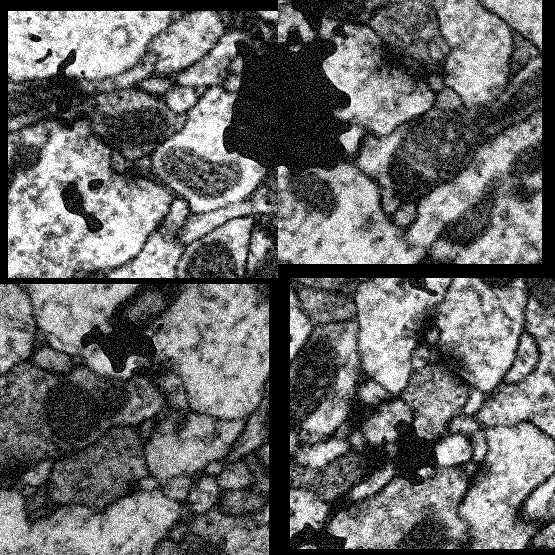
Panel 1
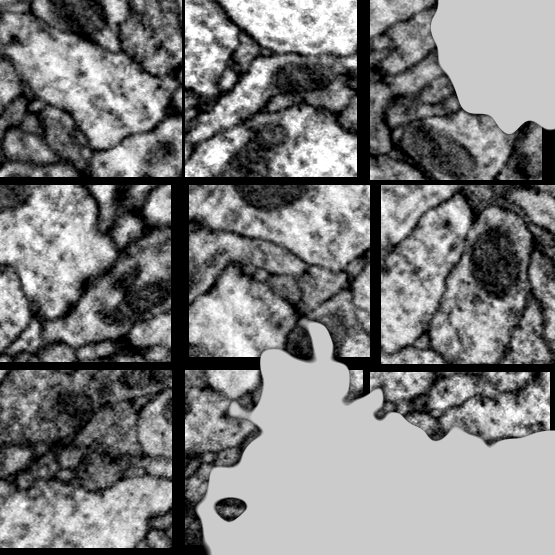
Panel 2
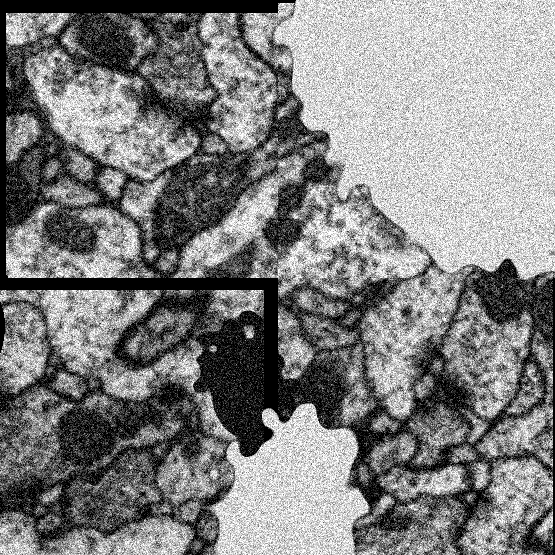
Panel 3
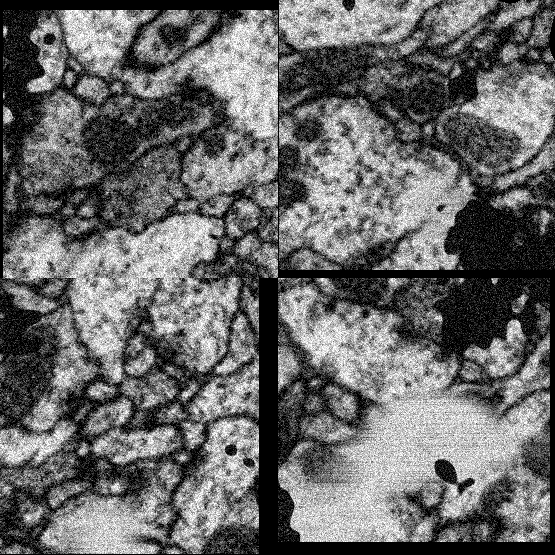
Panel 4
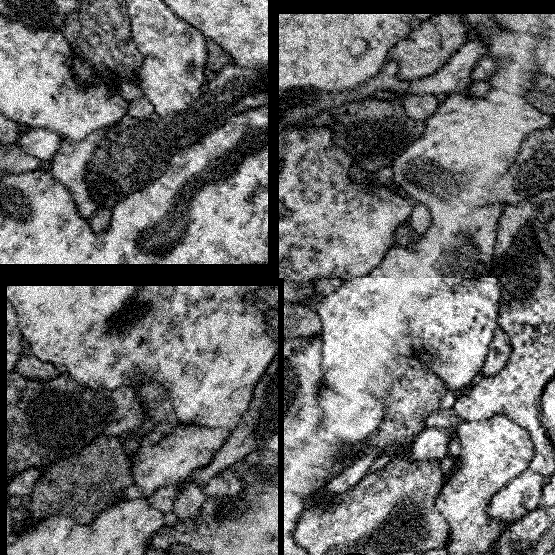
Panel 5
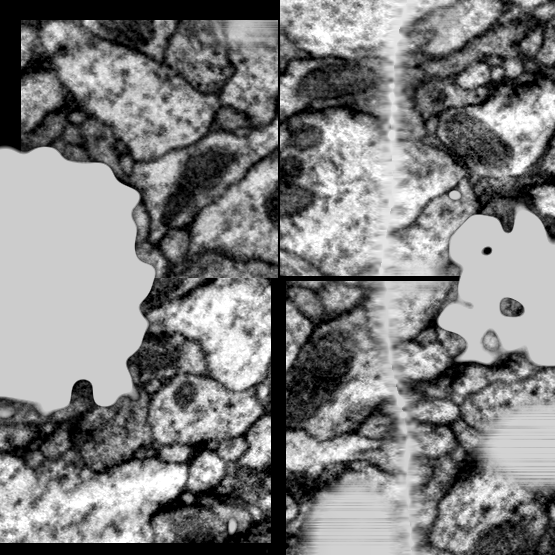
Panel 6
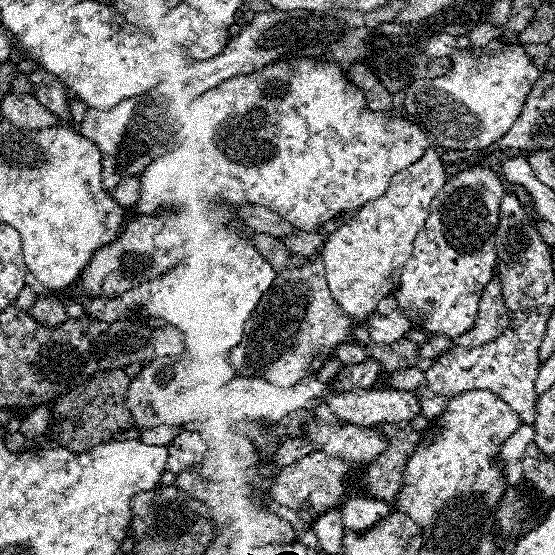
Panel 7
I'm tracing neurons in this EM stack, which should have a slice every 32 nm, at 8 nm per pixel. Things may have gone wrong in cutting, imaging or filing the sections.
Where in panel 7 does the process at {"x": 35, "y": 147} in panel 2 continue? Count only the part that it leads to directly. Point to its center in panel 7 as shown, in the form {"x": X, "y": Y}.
{"x": 24, "y": 111}

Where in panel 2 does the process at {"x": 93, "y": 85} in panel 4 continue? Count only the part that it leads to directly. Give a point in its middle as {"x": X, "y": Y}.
{"x": 60, "y": 357}

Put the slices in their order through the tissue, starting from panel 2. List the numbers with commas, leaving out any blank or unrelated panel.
2, 6, 7, 4, 3, 1, 5

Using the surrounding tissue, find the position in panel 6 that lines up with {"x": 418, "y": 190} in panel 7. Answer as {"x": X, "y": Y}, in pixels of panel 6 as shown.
{"x": 451, "y": 219}

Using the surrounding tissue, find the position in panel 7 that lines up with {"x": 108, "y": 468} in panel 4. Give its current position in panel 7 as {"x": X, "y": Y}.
{"x": 346, "y": 429}

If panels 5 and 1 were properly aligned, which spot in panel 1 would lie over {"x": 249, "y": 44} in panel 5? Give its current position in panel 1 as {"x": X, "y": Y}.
{"x": 21, "y": 61}

